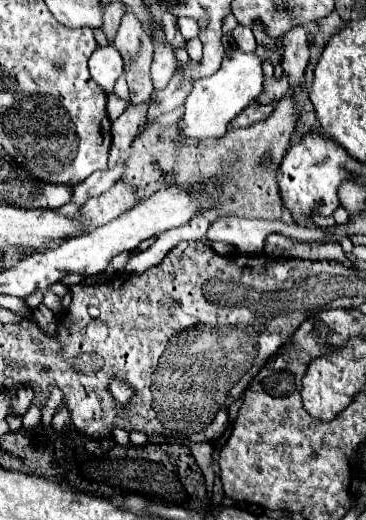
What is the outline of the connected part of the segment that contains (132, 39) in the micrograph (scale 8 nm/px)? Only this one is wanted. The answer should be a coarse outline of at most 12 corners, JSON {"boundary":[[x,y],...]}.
{"boundary":[[133,16],[113,40],[123,56],[131,104],[153,92],[153,42]]}

